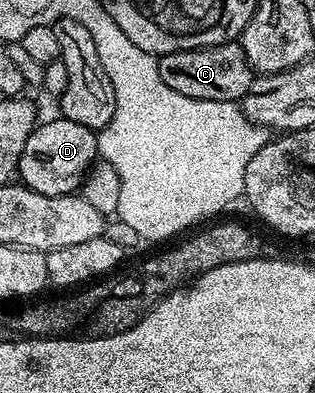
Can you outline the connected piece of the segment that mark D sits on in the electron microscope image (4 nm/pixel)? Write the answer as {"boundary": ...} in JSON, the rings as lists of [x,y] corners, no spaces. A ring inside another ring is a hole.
{"boundary":[[[61,115],[55,117],[55,121],[43,120],[32,131],[28,143],[24,143],[17,176],[21,184],[40,195],[77,194],[86,174],[99,160],[98,133],[84,127],[84,123],[72,123]]]}

